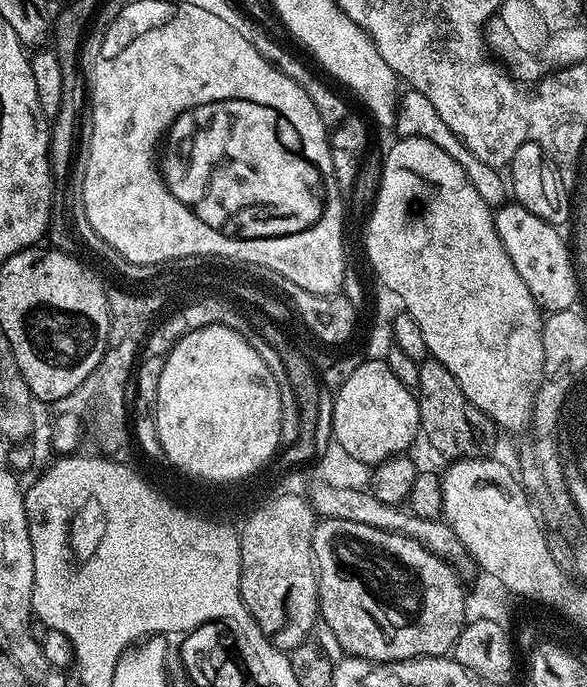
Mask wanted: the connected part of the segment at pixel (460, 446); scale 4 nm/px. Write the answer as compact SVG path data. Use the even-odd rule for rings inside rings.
M433 360L419 361L420 369L418 370L418 399L420 401L420 432L428 439L428 444L440 456L445 456L445 461L453 460L474 460L484 458L489 455L488 452L492 448L492 439L498 433L497 425L486 414L482 414L482 410L478 410L466 398L466 394L462 394L462 386L458 386L458 382L454 378L454 374L450 374L450 370L446 370L446 366L442 366L442 362Z

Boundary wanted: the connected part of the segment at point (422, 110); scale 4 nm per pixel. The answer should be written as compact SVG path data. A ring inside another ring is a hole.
M411 90L405 91L405 93L405 96L403 93L396 102L394 132L397 133L395 135L400 138L405 136L426 138L430 142L434 142L434 146L442 146L442 150L446 150L446 154L450 154L450 158L454 158L454 162L458 162L458 166L462 166L462 170L466 170L474 190L478 190L478 194L482 194L482 202L486 202L488 207L493 210L505 203L509 199L510 188L501 169L491 168L489 164L482 162L482 158L478 158L478 154L474 154L468 149L464 145L464 141L458 138L458 134L454 134L454 130L450 130L450 126L446 126L446 122L442 122L442 117L438 115L438 110L434 110L434 106L430 103L430 98L426 98L426 94L418 94Z

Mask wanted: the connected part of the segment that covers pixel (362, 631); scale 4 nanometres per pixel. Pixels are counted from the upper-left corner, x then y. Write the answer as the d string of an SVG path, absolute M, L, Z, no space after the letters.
M321 519L312 529L312 559L316 566L316 590L318 593L318 616L332 636L345 648L349 657L367 660L373 665L394 664L397 660L417 660L420 656L443 656L456 647L456 640L464 628L464 603L466 590L460 586L453 568L446 560L440 559L418 542L404 537L400 532L387 532L361 522Z

